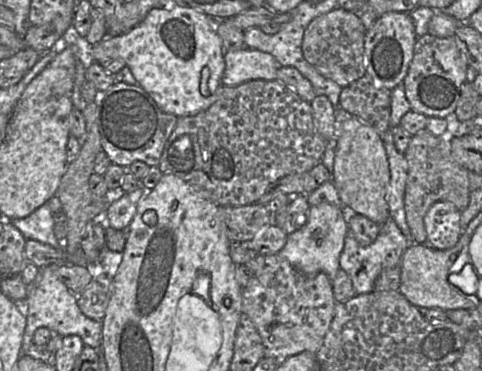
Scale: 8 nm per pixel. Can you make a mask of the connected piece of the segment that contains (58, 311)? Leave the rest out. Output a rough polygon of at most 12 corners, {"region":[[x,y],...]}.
{"region":[[56,274],[28,286],[20,348],[31,355],[40,327],[102,349],[102,322],[83,314]]}

